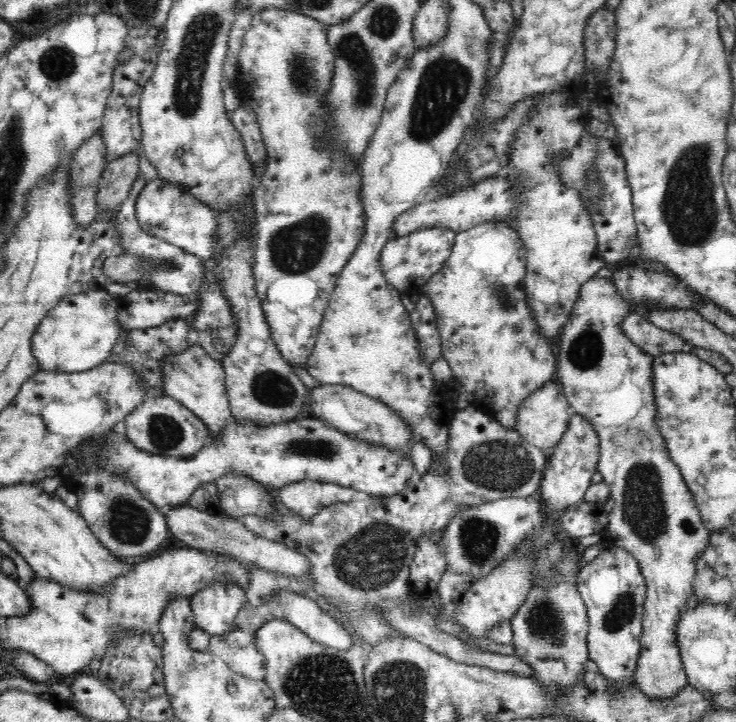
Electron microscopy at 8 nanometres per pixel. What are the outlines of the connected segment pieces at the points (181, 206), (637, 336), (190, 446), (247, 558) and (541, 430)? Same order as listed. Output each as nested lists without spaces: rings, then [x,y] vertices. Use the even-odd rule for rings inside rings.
[[[158,175],[158,178],[144,185],[135,207],[142,230],[149,232],[152,236],[157,236],[158,239],[198,256],[204,263],[211,261],[212,256],[218,252],[218,241],[215,238],[218,221],[215,219],[215,211],[200,199],[196,199],[182,185],[170,183]]]
[[[637,310],[622,322],[622,331],[630,341],[652,357],[671,352],[689,353],[695,347],[680,335],[654,326]]]
[[[150,394],[142,406],[126,416],[120,427],[128,440],[139,448],[160,456],[192,456],[211,442],[208,427],[193,412],[166,394]]]
[[[186,504],[171,507],[165,516],[169,532],[174,538],[177,538],[180,546],[230,555],[238,562],[284,574],[286,577],[292,576],[299,579],[309,575],[311,564],[301,552],[288,548],[284,543],[272,542],[261,536],[256,536],[251,530],[246,529],[241,519],[236,520],[232,516],[230,519],[222,519],[222,516],[212,516]]]
[[[553,380],[522,402],[522,406],[518,408],[518,420],[516,420],[515,430],[530,444],[542,450],[548,450],[548,448],[554,448],[558,444],[562,434],[566,432],[568,422],[570,422],[569,418],[574,412],[575,410],[567,401],[560,386]]]

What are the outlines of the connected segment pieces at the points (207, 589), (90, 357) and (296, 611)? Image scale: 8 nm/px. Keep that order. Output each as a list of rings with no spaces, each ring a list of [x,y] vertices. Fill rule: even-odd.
[[[226,579],[201,588],[190,599],[195,626],[210,638],[214,635],[225,637],[233,630],[233,620],[247,601],[244,589],[240,585],[226,584]]]
[[[106,289],[89,290],[78,294],[64,296],[61,302],[51,309],[46,317],[41,320],[32,339],[32,352],[39,362],[40,370],[48,372],[84,372],[100,366],[112,354],[118,337],[122,331],[118,322],[119,299],[108,295]]]
[[[290,591],[275,592],[268,608],[274,618],[290,621],[298,630],[307,634],[314,642],[347,651],[352,648],[355,637],[343,623],[338,623],[316,601],[304,594]]]

